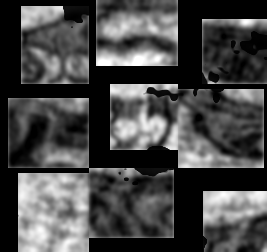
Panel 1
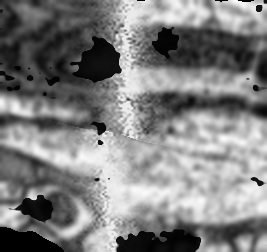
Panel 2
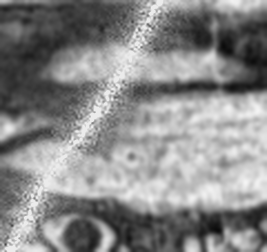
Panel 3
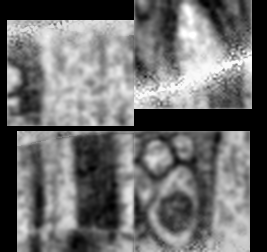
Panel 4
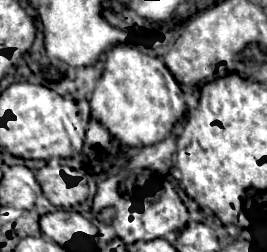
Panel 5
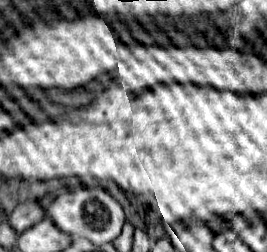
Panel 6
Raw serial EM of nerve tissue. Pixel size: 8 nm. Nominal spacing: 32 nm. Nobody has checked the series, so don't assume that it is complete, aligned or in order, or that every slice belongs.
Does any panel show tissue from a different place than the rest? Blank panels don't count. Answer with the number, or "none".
5

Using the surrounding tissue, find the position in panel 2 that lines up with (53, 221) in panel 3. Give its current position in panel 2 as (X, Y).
(37, 188)

